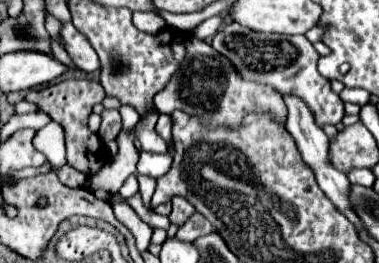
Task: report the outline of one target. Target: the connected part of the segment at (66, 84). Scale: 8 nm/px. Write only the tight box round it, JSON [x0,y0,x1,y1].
[25,79,109,175]

